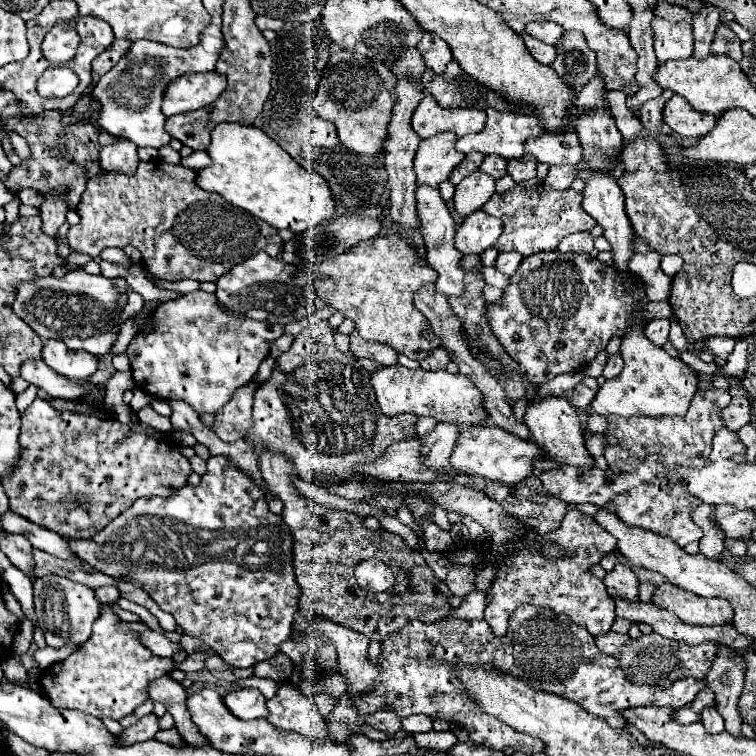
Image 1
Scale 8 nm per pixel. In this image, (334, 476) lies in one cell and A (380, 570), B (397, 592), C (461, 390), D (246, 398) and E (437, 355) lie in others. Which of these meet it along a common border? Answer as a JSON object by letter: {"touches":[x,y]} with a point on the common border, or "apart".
{"A":"apart","B":{"touches":[279,453]},"C":{"touches":[379,404]},"D":{"touches":[251,412]},"E":"apart"}

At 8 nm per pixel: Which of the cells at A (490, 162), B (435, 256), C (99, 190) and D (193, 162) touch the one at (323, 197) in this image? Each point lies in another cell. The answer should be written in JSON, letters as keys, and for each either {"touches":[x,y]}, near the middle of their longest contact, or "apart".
{"A":"apart","B":"apart","C":{"touches":[232,203]},"D":{"touches":[210,161]}}

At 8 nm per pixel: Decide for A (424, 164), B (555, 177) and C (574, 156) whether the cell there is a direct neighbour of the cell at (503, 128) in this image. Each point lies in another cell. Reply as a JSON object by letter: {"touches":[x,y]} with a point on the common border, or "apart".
{"A":{"touches":[458,149]},"B":"apart","C":{"touches":[527,140]}}

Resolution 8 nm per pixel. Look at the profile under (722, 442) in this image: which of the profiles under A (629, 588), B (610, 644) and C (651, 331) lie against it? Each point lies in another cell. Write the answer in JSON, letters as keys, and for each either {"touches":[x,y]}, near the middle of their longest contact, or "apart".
{"A":"apart","B":"apart","C":"apart"}

